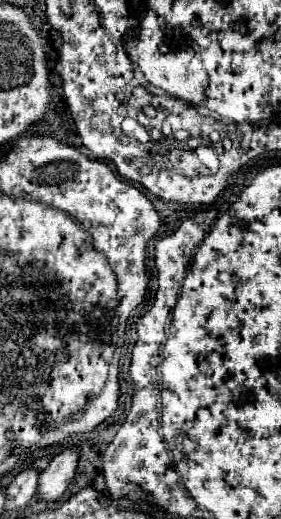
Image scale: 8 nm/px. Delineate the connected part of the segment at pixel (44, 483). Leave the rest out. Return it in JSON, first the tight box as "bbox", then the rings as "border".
{"bbox":[37,448,79,502],"border":[[[67,448],[61,454],[57,454],[49,466],[39,476],[39,488],[37,496],[43,502],[57,502],[61,500],[63,492],[71,484],[79,460],[79,448]]]}

